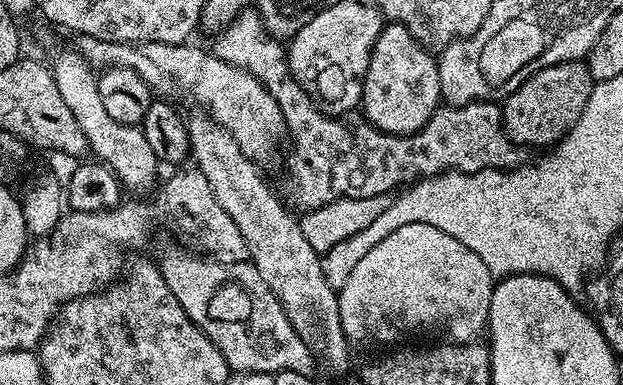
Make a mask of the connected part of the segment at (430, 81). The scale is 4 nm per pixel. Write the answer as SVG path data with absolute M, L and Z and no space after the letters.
M396 22L386 23L379 38L375 38L375 46L367 62L359 105L365 119L370 120L374 128L384 132L410 136L429 121L441 103L437 56L430 49L424 48L413 37L411 30L407 30L407 26Z

